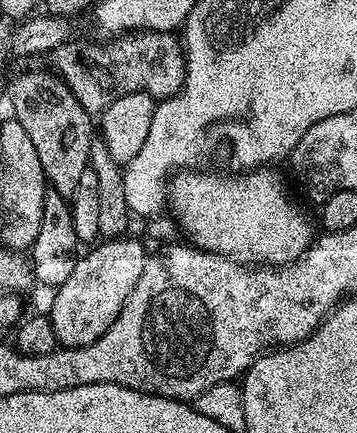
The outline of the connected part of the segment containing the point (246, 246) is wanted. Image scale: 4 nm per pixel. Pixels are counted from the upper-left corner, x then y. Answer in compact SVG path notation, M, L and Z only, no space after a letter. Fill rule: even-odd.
M265 166L255 170L236 174L233 180L224 176L215 176L205 170L180 170L171 177L166 189L170 201L170 212L179 231L190 241L192 247L204 252L217 252L220 256L229 256L231 260L239 260L250 265L257 264L289 264L304 255L314 239L312 224L304 217L304 212L288 197L288 188L277 169Z

